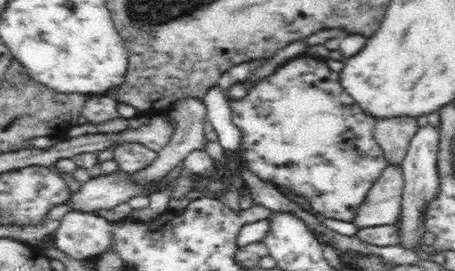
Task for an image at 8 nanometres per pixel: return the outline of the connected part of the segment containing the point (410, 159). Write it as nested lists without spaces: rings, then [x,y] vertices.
[[[426,125],[419,127],[418,133],[414,135],[405,158],[400,165],[402,166],[402,176],[404,176],[404,187],[401,202],[401,211],[399,216],[399,237],[400,246],[414,250],[417,247],[419,239],[422,238],[425,231],[423,225],[423,211],[428,201],[435,198],[439,188],[439,173],[437,168],[437,153],[439,150],[439,129]]]

